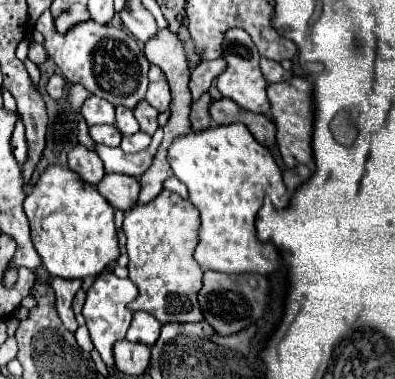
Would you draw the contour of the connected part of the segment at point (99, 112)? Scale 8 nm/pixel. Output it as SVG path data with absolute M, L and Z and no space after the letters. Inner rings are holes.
M89 96L81 108L81 114L89 126L93 124L115 124L115 108L103 98Z

